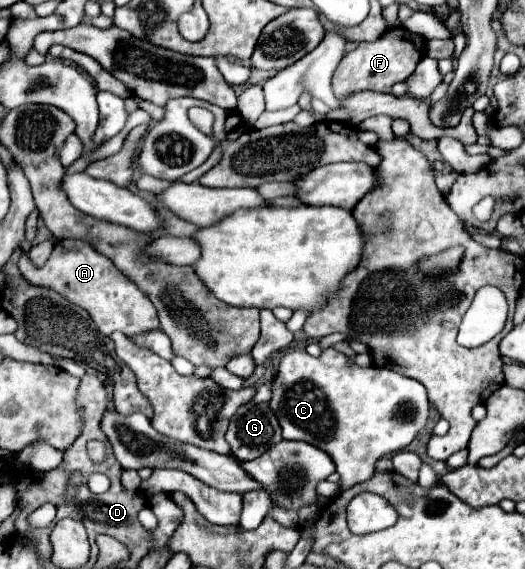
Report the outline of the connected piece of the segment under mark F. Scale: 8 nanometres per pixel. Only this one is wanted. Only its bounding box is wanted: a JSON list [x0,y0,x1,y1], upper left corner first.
[332,26,426,100]

